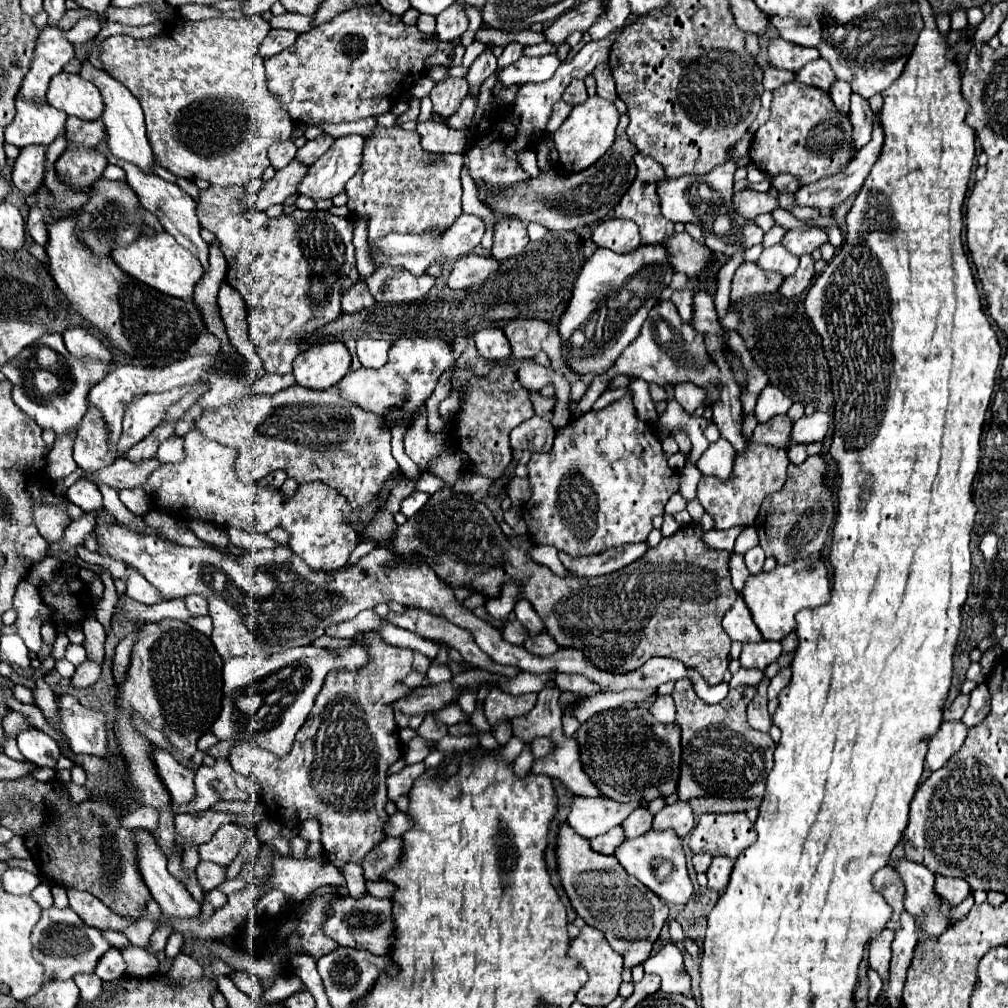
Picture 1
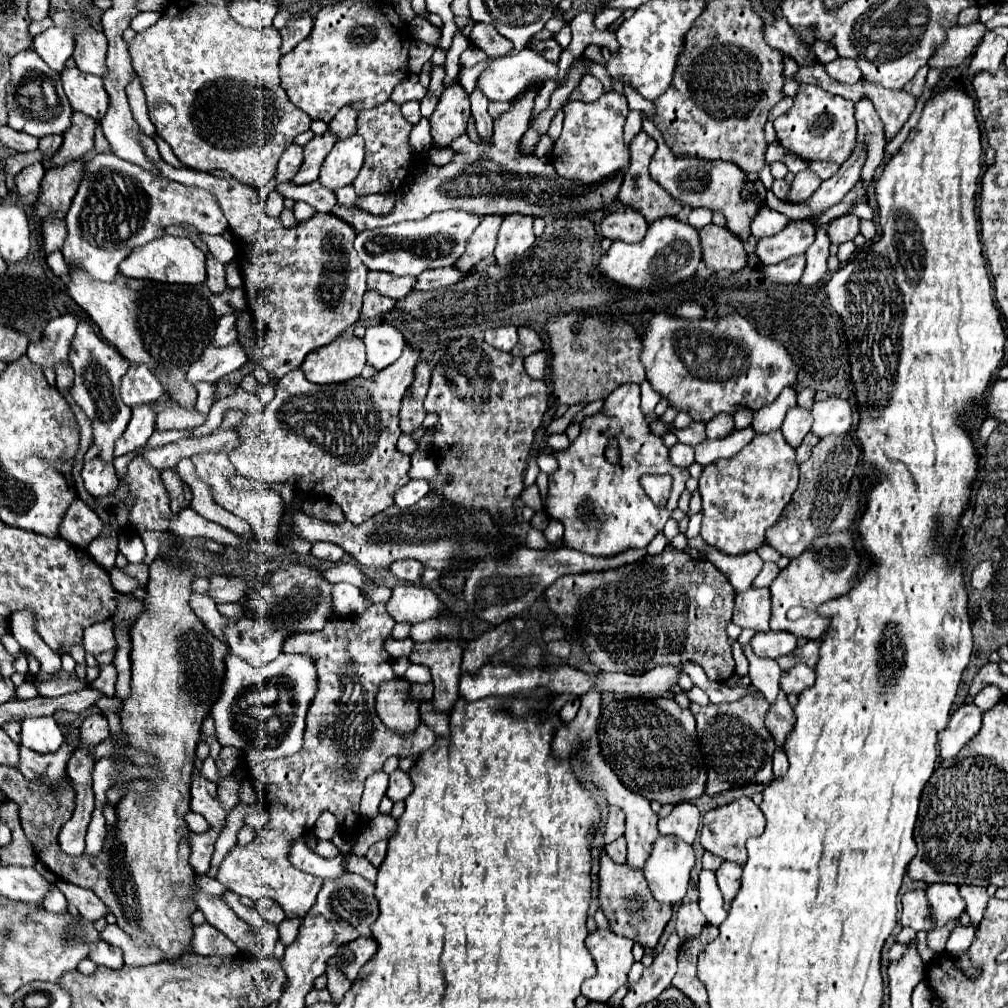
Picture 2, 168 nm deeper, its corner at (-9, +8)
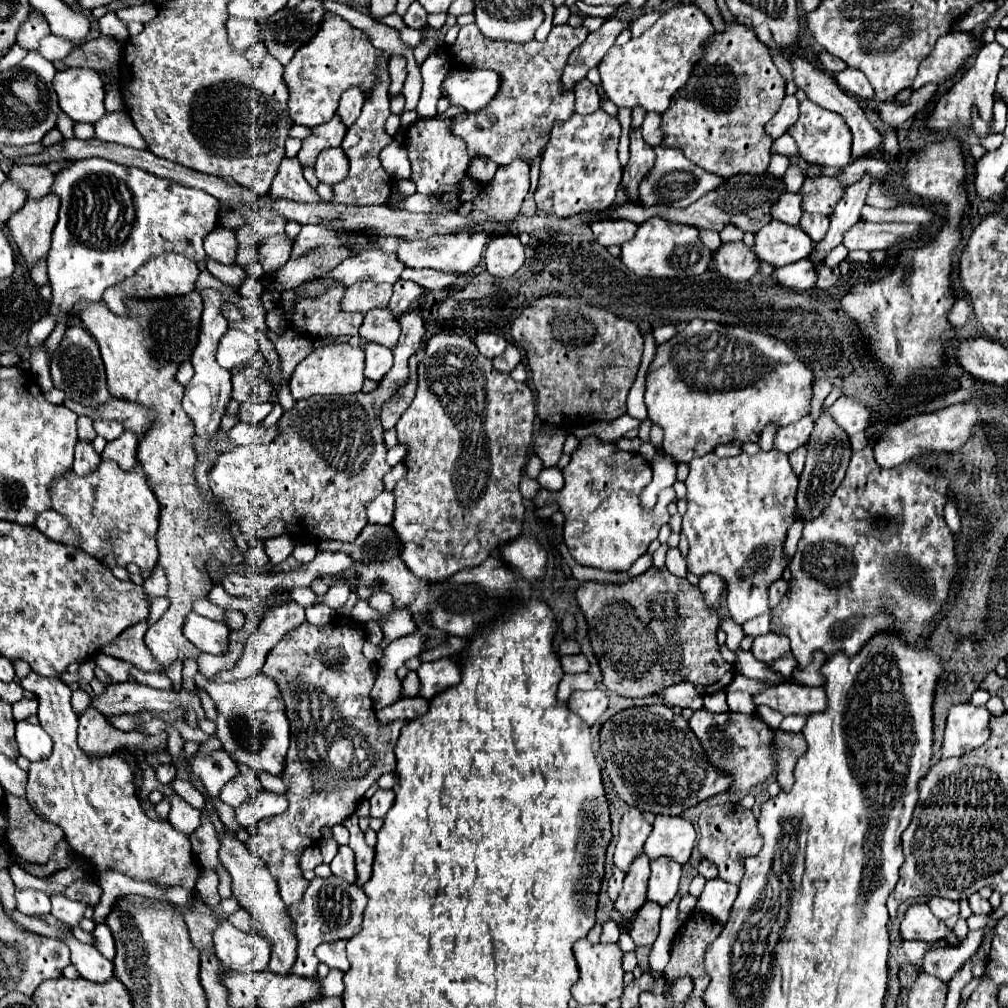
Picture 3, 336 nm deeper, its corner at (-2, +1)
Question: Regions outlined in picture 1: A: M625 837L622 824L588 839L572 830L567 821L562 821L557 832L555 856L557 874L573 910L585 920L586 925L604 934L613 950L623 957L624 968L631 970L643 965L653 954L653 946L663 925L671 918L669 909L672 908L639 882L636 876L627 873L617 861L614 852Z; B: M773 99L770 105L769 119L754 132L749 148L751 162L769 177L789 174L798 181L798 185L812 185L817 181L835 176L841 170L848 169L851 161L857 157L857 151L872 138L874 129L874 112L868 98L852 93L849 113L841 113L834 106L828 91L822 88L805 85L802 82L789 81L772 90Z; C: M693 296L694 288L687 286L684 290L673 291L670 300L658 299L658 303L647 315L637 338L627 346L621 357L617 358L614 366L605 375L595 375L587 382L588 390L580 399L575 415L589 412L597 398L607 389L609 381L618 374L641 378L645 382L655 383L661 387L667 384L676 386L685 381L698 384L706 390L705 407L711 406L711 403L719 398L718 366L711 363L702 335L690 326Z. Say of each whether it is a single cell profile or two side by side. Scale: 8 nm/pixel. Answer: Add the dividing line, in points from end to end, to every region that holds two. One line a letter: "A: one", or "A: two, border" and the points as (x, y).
A: two, border (590, 839), (589, 844), (595, 851), (613, 855)
B: two, border (848, 113), (852, 123), (852, 143), (856, 151)
C: two, border (671, 299), (678, 314), (689, 323)

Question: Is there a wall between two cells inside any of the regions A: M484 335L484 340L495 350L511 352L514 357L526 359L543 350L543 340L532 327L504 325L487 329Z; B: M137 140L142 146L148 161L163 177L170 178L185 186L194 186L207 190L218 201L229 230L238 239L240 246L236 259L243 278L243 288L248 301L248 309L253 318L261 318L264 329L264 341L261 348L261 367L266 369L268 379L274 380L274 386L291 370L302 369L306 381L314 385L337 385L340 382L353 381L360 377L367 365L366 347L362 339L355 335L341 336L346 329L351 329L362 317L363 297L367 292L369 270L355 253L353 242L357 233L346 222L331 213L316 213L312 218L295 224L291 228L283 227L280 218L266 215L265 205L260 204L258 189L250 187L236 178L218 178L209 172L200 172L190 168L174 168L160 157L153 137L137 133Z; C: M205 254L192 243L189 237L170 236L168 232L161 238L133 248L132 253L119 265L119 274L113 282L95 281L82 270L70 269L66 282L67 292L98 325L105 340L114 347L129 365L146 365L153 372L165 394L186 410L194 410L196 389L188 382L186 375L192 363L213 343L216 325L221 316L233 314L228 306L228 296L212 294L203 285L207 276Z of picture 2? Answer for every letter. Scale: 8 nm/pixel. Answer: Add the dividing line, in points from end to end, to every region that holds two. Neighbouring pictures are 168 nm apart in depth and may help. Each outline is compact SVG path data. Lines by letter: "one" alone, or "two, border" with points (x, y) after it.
A: two, border (517, 327), (516, 333), (518, 338), (511, 351)
B: two, border (340, 336), (314, 349), (299, 365), (300, 368)
C: two, border (119, 274), (165, 283), (202, 284)

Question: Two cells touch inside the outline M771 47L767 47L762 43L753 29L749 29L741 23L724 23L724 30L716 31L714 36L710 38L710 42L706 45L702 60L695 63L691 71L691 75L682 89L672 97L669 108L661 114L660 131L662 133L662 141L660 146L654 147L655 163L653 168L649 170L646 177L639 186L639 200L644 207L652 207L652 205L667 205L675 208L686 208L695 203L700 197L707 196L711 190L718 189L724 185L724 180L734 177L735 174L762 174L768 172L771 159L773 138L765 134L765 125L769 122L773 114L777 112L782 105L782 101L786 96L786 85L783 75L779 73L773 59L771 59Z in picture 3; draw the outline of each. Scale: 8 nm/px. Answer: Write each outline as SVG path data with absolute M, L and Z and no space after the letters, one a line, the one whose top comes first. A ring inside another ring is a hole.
M724 23L724 30L716 31L710 38L702 60L695 63L687 83L675 93L669 108L661 114L660 146L681 150L695 166L724 180L735 174L768 172L774 140L765 134L764 128L786 96L785 79L771 59L771 52L771 47L762 43L753 29L741 23Z
M656 146L654 151L656 158L653 168L643 178L638 189L640 204L643 204L644 207L667 205L683 209L695 203L700 197L707 196L707 194L711 193L711 190L724 185L722 177L695 166L677 148Z

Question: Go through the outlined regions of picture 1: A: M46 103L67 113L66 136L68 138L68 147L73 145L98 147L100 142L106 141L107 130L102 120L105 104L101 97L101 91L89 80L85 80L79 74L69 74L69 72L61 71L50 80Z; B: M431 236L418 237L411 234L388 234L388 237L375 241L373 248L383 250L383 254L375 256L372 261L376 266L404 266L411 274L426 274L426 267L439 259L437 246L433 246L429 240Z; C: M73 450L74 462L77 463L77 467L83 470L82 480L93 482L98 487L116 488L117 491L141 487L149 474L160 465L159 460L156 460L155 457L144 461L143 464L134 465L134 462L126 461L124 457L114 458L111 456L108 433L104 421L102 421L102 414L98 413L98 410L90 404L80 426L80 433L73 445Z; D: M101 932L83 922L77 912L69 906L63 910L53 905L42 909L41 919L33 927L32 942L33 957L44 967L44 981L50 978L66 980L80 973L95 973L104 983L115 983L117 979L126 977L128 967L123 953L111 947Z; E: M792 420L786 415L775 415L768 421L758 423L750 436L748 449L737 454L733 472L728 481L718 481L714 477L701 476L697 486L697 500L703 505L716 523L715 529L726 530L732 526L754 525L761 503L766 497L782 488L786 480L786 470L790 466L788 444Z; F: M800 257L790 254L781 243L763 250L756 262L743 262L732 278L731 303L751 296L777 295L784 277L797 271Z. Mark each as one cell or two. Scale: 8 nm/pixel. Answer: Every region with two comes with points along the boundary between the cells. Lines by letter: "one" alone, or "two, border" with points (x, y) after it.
A: two, border (68, 116), (74, 115), (88, 120), (101, 118)
B: one
C: two, border (115, 458), (98, 469), (83, 471)
D: two, border (111, 947), (96, 963), (94, 972)
E: two, border (750, 441), (754, 444), (768, 444), (787, 449)
F: two, border (756, 261), (765, 270), (777, 271), (783, 277)

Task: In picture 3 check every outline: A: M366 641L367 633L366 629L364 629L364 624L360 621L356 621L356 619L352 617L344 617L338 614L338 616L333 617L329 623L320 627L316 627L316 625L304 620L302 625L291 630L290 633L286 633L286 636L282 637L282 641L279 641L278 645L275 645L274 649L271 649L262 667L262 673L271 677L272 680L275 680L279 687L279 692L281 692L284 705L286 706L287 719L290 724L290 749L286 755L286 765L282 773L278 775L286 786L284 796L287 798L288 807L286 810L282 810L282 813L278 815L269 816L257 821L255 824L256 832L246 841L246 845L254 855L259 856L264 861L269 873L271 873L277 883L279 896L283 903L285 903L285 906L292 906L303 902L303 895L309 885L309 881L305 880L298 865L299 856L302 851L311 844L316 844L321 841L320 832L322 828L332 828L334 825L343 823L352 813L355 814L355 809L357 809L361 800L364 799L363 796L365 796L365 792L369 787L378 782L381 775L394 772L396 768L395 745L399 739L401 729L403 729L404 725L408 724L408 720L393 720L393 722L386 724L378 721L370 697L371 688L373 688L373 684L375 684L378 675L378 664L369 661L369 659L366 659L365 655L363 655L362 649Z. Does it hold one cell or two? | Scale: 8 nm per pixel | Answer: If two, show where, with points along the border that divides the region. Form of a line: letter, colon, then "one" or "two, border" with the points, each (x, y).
A: one

